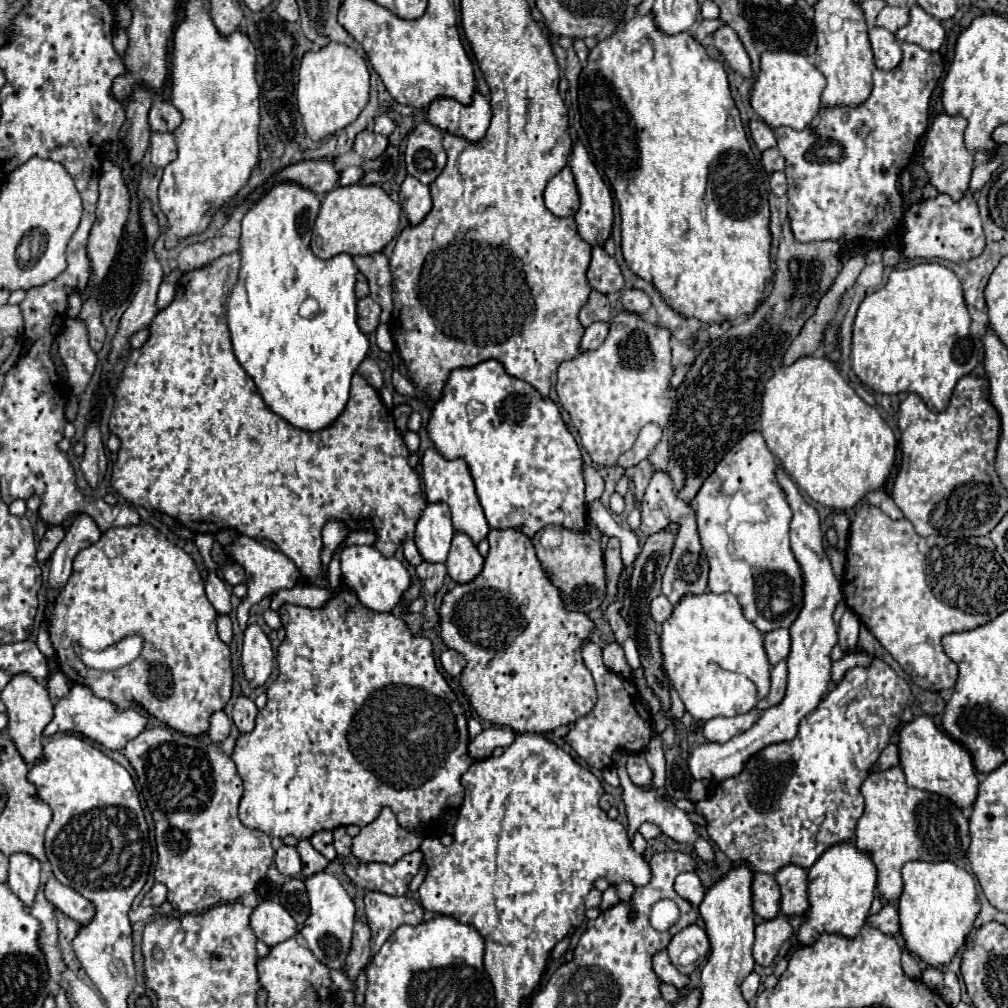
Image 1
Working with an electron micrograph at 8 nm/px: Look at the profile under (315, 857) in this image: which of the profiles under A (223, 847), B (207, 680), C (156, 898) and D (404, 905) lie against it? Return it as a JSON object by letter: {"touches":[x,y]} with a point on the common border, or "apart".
{"A":"apart","B":"apart","C":"apart","D":"apart"}

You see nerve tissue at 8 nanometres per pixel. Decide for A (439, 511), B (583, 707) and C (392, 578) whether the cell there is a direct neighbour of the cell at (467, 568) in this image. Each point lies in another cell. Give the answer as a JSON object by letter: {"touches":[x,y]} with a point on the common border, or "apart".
{"A":{"touches":[450,546]},"B":{"touches":[474,577]},"C":"apart"}

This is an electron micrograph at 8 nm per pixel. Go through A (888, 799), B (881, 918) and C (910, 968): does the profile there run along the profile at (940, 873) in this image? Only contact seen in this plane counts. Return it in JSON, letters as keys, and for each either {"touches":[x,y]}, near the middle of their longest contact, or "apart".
{"A":{"touches":[921,861]},"B":{"touches":[898,918]},"C":{"touches":[908,951]}}

